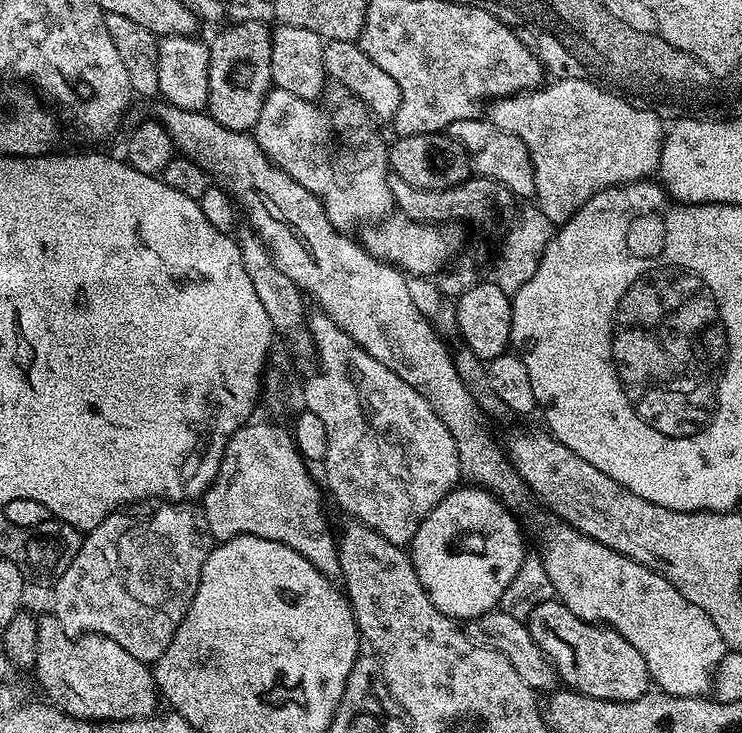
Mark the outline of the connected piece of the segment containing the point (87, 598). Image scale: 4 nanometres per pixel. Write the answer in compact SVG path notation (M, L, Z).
M168 502L160 506L157 512L150 513L145 520L140 516L127 516L127 511L117 510L113 512L112 515L107 516L94 531L84 536L84 541L76 557L66 566L66 570L59 573L54 580L56 589L52 592L52 608L50 608L50 612L51 615L55 616L56 621L64 627L66 634L75 637L87 636L89 634L105 636L114 642L118 642L118 646L122 646L122 650L128 651L129 654L134 654L134 658L145 662L154 662L163 654L166 650L166 646L170 646L170 642L174 638L174 634L178 630L178 626L182 622L182 618L186 614L186 610L198 590L202 566L206 562L210 551L210 537L206 518L202 515L199 507L192 507L196 506L189 506L184 502Z

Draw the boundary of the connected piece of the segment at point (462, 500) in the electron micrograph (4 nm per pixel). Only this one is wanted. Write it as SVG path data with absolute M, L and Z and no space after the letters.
M475 486L453 488L440 499L434 510L430 510L430 514L426 514L412 539L410 555L426 594L430 594L430 602L434 602L442 614L457 622L467 622L493 611L499 605L506 586L510 586L510 578L518 574L518 566L522 566L526 555L520 524L512 516L515 516L513 509L507 504L496 499L485 488Z

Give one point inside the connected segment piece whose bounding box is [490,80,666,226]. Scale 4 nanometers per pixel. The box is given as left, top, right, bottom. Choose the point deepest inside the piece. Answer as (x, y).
(582, 139)

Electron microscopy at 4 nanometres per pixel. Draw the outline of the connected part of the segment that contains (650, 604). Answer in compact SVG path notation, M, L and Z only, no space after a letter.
M555 518L540 532L540 544L546 574L554 586L560 603L565 604L570 614L578 614L591 624L603 624L613 628L642 658L646 658L646 670L651 683L657 689L671 696L702 696L707 697L714 688L716 668L723 662L726 645L722 634L718 634L718 626L710 622L710 614L702 610L702 606L694 606L664 576L634 562L630 557L610 550L610 546L602 546L594 538L582 534L577 528L571 528Z

